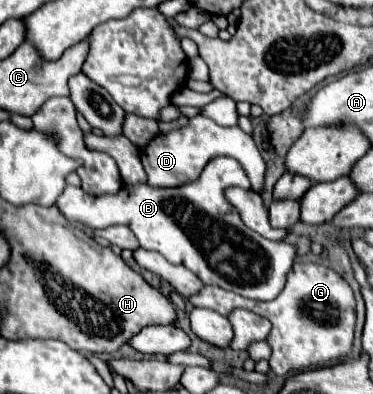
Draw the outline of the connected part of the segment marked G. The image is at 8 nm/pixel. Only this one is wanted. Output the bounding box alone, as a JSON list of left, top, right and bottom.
[188,264,356,376]

